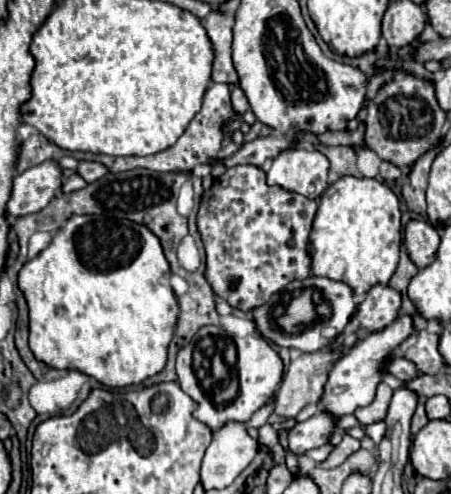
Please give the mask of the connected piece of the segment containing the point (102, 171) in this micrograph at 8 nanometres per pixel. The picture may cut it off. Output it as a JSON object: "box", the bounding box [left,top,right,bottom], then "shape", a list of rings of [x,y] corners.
{"box":[77,162,107,182],"shape":[[[79,162],[77,174],[83,176],[85,182],[95,182],[95,180],[99,180],[99,176],[107,174],[107,168],[99,162]]]}

